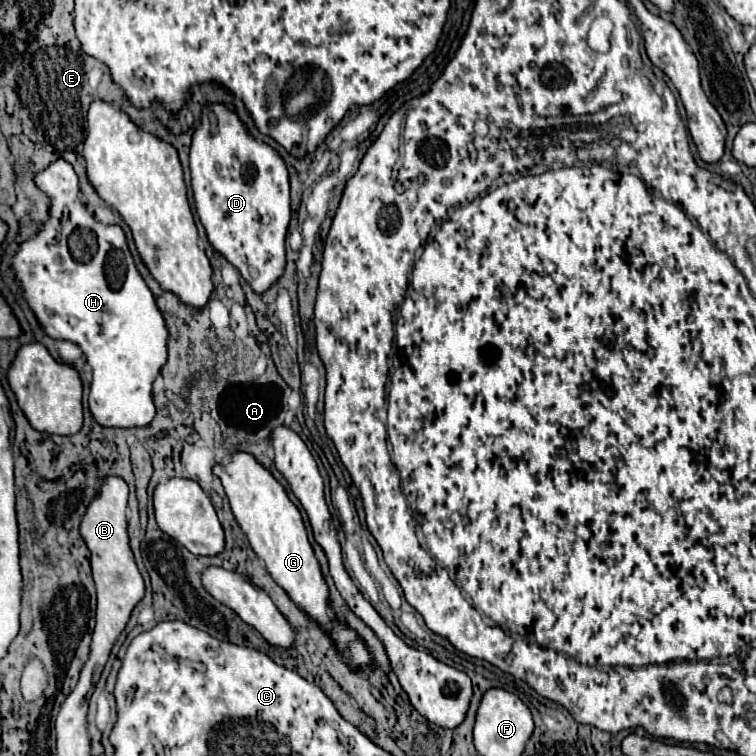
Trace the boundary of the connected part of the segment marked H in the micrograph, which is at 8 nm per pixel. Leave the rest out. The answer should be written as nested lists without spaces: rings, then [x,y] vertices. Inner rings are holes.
[[[58,160],[38,172],[34,184],[50,198],[50,210],[38,234],[24,240],[12,258],[22,296],[50,338],[70,340],[82,348],[92,368],[88,406],[94,420],[102,428],[148,426],[156,414],[152,382],[168,358],[168,330],[152,292],[134,266],[124,230],[114,224],[102,226],[94,220],[78,200],[78,176],[66,160]],[[78,228],[88,230],[96,238],[96,248],[90,252],[88,262],[76,262],[68,248],[68,238]],[[110,250],[120,250],[126,258],[126,280],[120,290],[112,290],[104,276]]]

